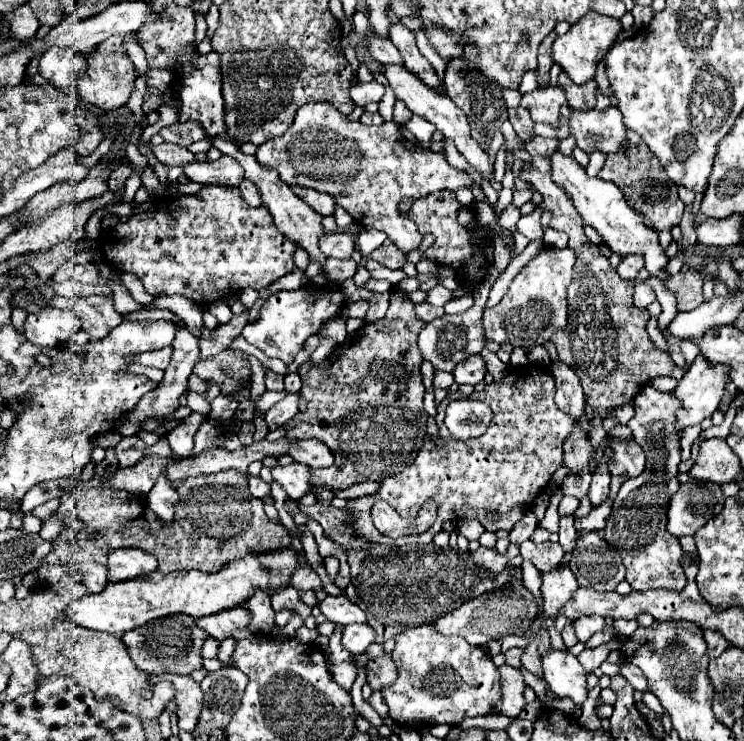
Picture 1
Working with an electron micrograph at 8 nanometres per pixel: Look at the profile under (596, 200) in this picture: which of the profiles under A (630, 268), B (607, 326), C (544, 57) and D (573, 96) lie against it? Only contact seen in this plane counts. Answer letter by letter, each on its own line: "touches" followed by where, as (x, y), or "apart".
A: touches (638, 253)
B: touches (564, 191)
C: apart
D: apart

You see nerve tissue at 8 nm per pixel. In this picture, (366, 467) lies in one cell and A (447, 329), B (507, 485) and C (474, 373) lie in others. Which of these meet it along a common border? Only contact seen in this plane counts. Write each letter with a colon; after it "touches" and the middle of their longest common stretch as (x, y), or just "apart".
A: touches (418, 339)
B: touches (408, 466)
C: apart

